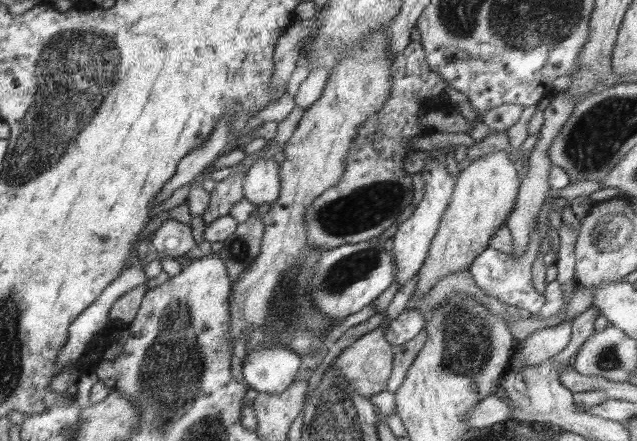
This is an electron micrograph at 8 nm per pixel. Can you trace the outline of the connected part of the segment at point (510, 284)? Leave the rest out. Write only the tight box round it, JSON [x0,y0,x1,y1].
[469,219,545,317]

